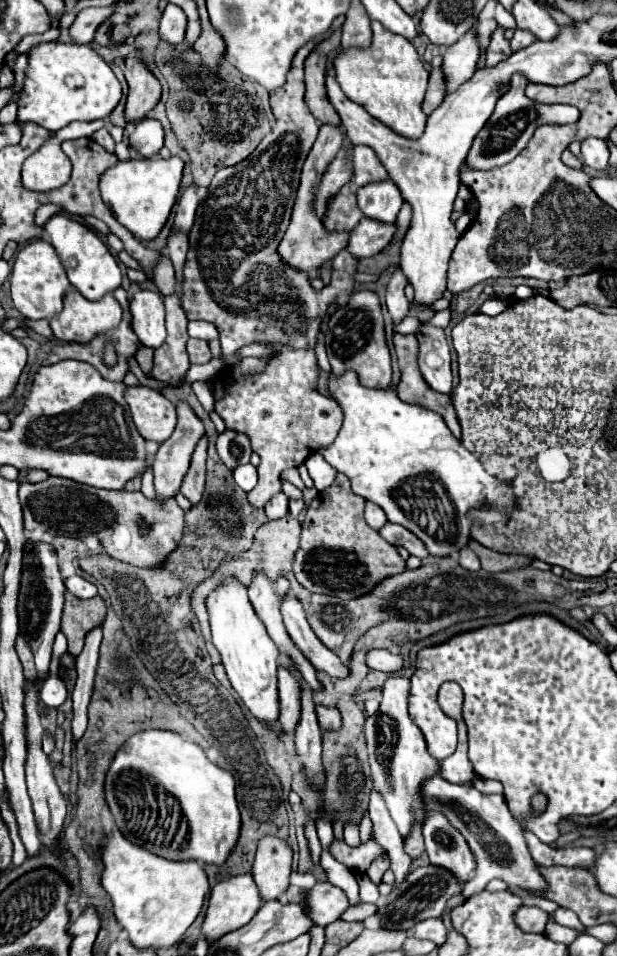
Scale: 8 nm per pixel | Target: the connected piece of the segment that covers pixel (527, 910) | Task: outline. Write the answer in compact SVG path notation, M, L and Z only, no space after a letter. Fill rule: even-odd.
M523 906L515 914L515 922L523 932L545 934L545 926L549 922L549 914L537 906Z

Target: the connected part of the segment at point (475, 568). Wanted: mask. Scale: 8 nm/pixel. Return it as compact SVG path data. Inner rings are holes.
M467 548L467 550L461 550L459 554L459 564L469 570L469 572L479 572L481 570L481 564L479 564L479 558Z

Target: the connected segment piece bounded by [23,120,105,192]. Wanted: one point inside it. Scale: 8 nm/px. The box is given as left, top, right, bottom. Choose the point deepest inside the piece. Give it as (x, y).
(48, 168)

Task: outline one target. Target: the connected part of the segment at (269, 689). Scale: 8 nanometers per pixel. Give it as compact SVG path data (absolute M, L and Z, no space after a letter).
M227 580L221 588L217 588L207 598L211 630L213 630L213 644L221 654L223 666L227 670L227 678L233 690L239 694L247 710L267 728L273 730L277 736L283 734L279 726L279 696L277 696L277 658L279 650L269 638L263 622L257 618L249 598L247 588L241 586L237 580Z

